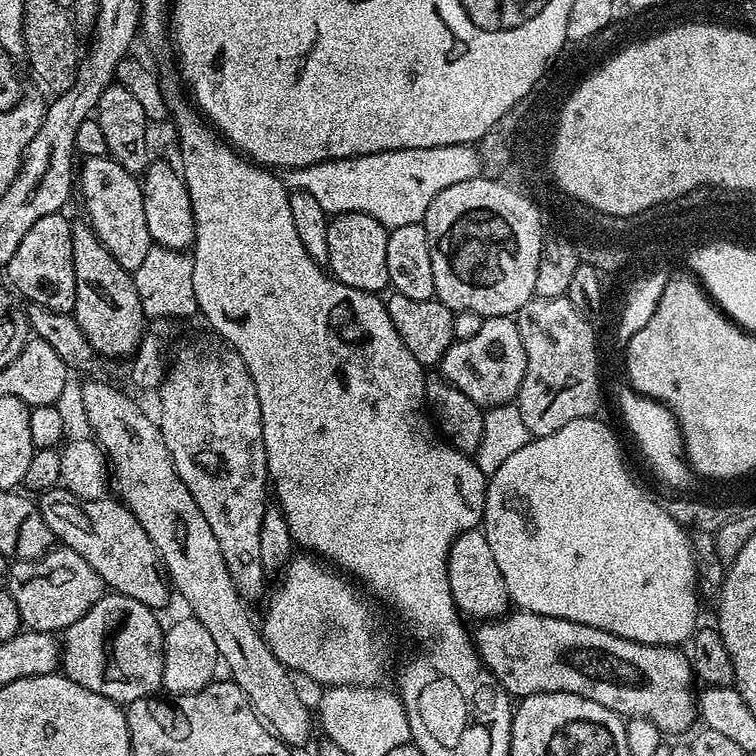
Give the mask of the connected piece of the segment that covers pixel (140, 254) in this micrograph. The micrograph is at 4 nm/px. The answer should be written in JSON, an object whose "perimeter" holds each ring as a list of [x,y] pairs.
{"perimeter":[[[89,156],[83,161],[84,165],[78,168],[78,194],[84,199],[84,208],[88,211],[87,223],[92,225],[92,229],[98,234],[102,246],[110,250],[114,256],[114,262],[122,266],[128,272],[134,273],[138,266],[145,261],[146,254],[151,250],[153,243],[150,238],[150,230],[146,230],[146,209],[142,206],[142,190],[140,180],[132,176],[118,162],[114,162],[111,156]]]}

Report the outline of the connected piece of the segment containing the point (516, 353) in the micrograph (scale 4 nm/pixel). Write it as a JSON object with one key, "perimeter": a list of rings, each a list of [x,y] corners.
{"perimeter":[[[489,316],[482,322],[481,328],[479,328],[474,334],[470,334],[470,338],[465,340],[456,340],[446,350],[446,354],[440,359],[438,365],[438,372],[441,377],[447,380],[449,383],[457,387],[458,390],[462,391],[463,394],[473,400],[476,404],[484,410],[489,408],[498,407],[500,405],[511,405],[516,399],[516,395],[520,392],[522,386],[522,378],[526,378],[526,346],[522,346],[522,334],[518,334],[518,326],[516,325],[515,319],[510,316]]]}

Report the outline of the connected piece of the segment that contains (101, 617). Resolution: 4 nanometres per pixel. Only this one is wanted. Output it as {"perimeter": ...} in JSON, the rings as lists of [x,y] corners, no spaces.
{"perimeter":[[[109,591],[98,598],[78,622],[65,628],[62,633],[62,672],[74,682],[102,694],[115,704],[127,706],[138,698],[155,696],[162,688],[162,662],[164,661],[164,633],[160,620],[153,609],[121,592]]]}

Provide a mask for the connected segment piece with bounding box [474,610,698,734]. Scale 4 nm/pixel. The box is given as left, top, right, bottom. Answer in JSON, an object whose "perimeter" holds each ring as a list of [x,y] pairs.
{"perimeter":[[[523,610],[509,611],[497,619],[481,623],[477,628],[480,629],[475,629],[474,643],[484,667],[495,674],[505,692],[513,698],[532,696],[535,692],[578,694],[598,702],[598,706],[606,706],[606,710],[621,718],[646,718],[664,734],[684,732],[692,723],[697,723],[698,696],[695,691],[692,693],[692,664],[679,647],[634,642],[594,626]]]}

